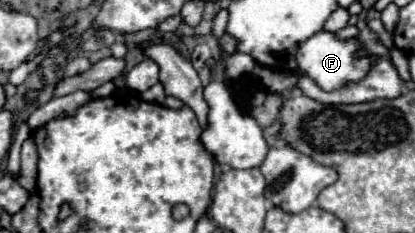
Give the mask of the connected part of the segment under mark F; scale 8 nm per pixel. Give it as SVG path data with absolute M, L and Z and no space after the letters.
M318 31L316 35L312 35L312 39L306 39L298 51L296 51L296 63L298 69L312 77L324 91L332 91L336 87L342 87L344 83L362 79L368 73L370 63L376 59L376 55L368 55L362 59L354 59L354 53L360 49L360 43L354 39L348 41L338 41L334 37L334 33L326 33L326 31Z

